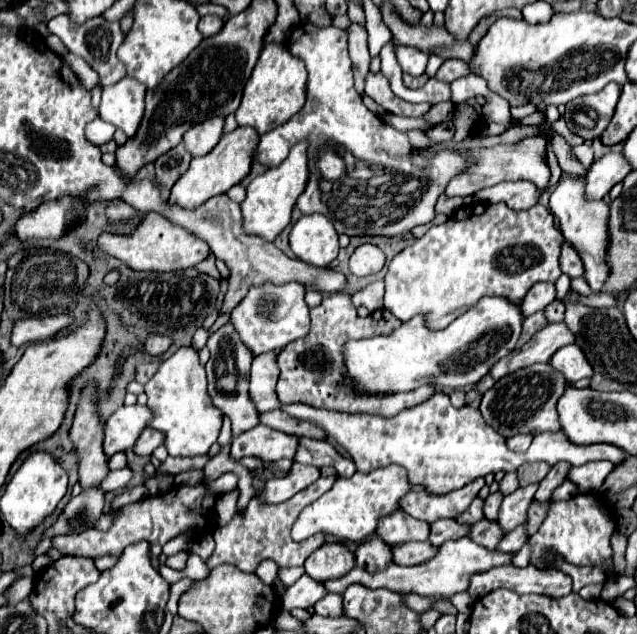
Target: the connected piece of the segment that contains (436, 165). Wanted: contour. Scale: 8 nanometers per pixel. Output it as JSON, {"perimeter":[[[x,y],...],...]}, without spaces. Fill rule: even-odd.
{"perimeter":[[[305,23],[297,27],[291,33],[291,55],[303,59],[307,67],[307,101],[303,109],[291,117],[287,123],[275,127],[273,131],[265,133],[259,139],[259,145],[255,149],[253,161],[265,165],[265,167],[277,167],[287,155],[289,149],[299,143],[307,141],[307,167],[309,167],[309,179],[305,185],[305,191],[297,199],[297,207],[301,213],[323,213],[327,219],[333,221],[337,233],[345,233],[349,237],[353,235],[385,235],[385,237],[401,237],[409,233],[415,225],[429,223],[433,219],[433,207],[437,197],[443,193],[447,181],[453,177],[453,173],[459,173],[463,169],[463,161],[459,161],[459,155],[451,149],[439,151],[433,159],[425,159],[417,153],[417,149],[409,143],[407,135],[385,125],[377,115],[373,115],[361,101],[361,95],[353,87],[353,71],[351,71],[351,59],[347,53],[347,33],[337,27],[317,27],[311,23]],[[345,157],[353,157],[353,161],[365,161],[365,171],[371,167],[371,177],[365,177],[365,183],[349,183],[341,181],[347,177],[349,165]]]}

